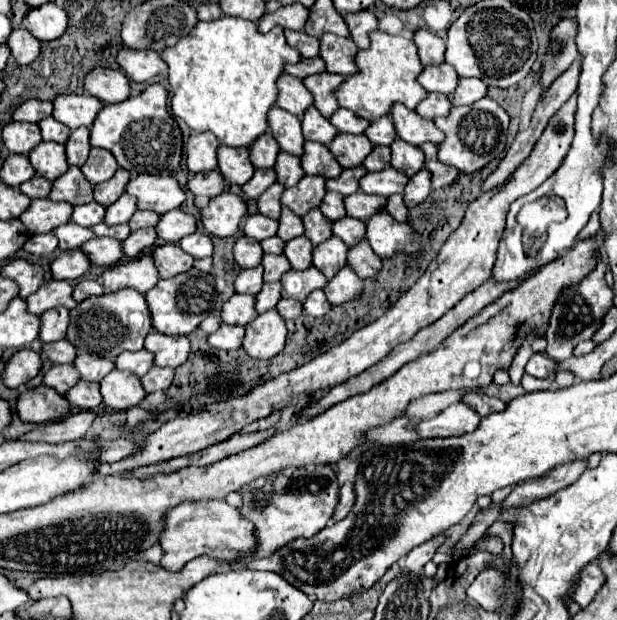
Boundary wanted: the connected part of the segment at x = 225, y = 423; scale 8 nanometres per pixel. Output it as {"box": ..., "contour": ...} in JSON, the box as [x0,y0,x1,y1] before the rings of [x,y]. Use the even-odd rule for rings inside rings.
{"box":[94,94,576,478],"contour":[[[576,94],[570,96],[570,100],[550,118],[546,130],[542,132],[540,140],[534,146],[534,152],[520,164],[520,168],[508,178],[508,184],[502,184],[500,188],[494,188],[492,192],[486,192],[478,196],[466,210],[466,216],[458,230],[450,234],[450,238],[440,248],[438,256],[428,264],[422,278],[398,298],[392,308],[386,310],[384,316],[378,320],[366,324],[364,328],[356,330],[348,340],[342,344],[330,348],[328,352],[320,354],[312,362],[286,372],[284,376],[266,380],[262,386],[256,386],[250,394],[226,400],[220,404],[212,404],[206,410],[198,412],[180,412],[176,418],[162,424],[158,430],[150,432],[144,442],[140,444],[140,452],[122,458],[114,464],[98,464],[94,470],[94,478],[112,476],[112,474],[124,474],[140,466],[148,464],[160,464],[178,456],[188,456],[198,450],[204,450],[220,440],[226,440],[228,436],[240,432],[244,426],[266,418],[274,410],[282,410],[288,406],[302,404],[308,394],[316,392],[316,388],[332,388],[336,384],[342,384],[344,380],[364,372],[364,368],[370,368],[372,364],[380,362],[396,344],[402,344],[404,340],[410,340],[420,328],[426,328],[436,318],[444,316],[452,306],[456,306],[466,294],[476,290],[480,284],[484,284],[492,273],[492,264],[496,260],[496,248],[502,238],[504,226],[506,226],[506,214],[514,200],[520,196],[536,190],[544,180],[548,180],[564,162],[572,138],[574,138],[574,114],[576,114]]]}

